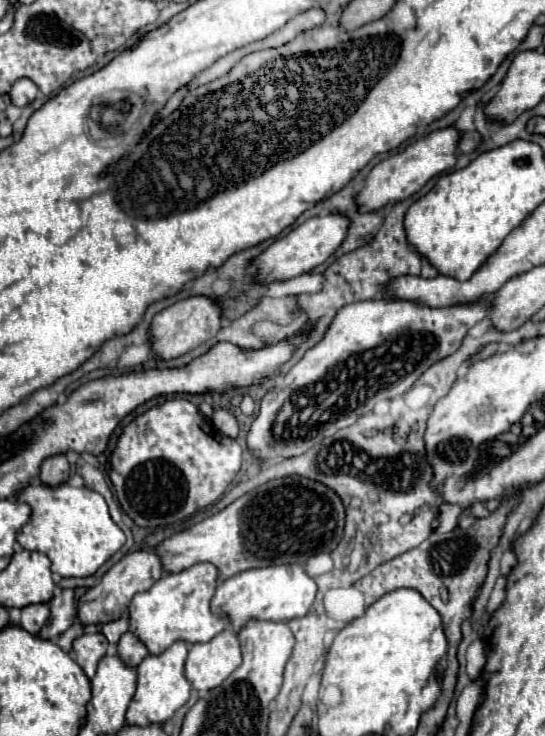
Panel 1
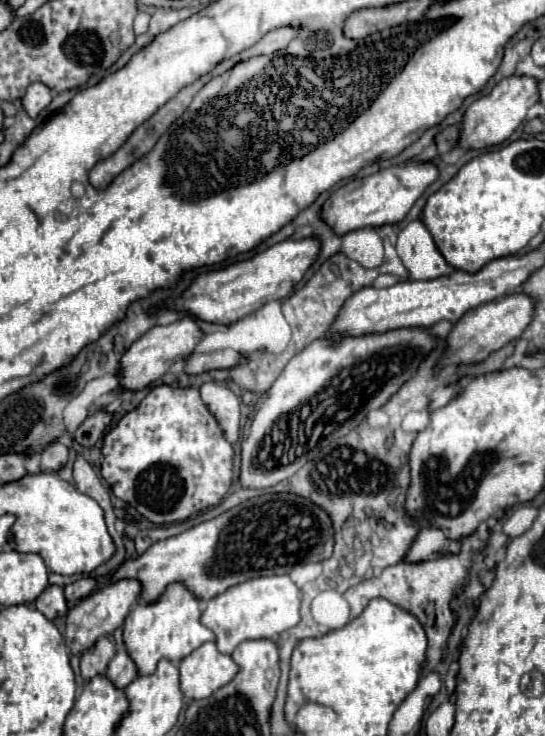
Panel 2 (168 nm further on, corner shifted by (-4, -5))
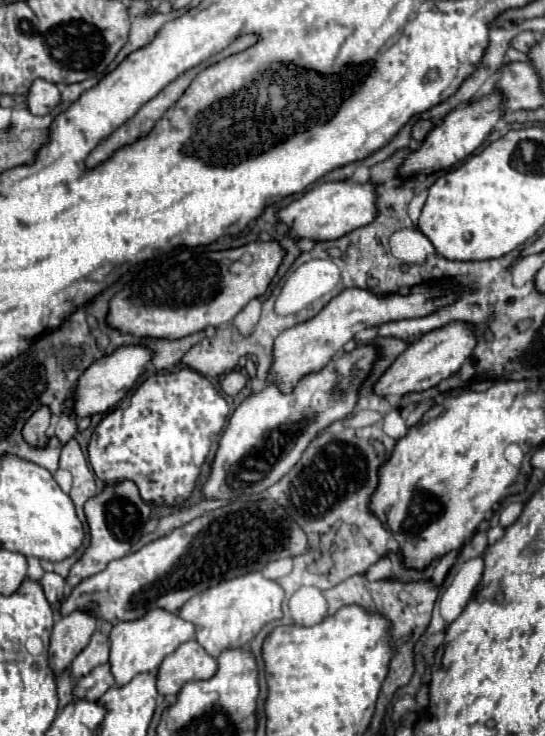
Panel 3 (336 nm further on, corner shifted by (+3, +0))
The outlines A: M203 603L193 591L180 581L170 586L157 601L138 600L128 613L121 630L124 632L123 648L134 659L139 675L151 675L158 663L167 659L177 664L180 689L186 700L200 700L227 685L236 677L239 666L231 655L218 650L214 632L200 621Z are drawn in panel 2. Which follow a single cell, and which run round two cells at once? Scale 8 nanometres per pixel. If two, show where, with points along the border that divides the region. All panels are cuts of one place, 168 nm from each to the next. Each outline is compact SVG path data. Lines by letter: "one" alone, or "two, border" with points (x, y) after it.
A: two, border (214, 640), (204, 642), (184, 656), (178, 664)

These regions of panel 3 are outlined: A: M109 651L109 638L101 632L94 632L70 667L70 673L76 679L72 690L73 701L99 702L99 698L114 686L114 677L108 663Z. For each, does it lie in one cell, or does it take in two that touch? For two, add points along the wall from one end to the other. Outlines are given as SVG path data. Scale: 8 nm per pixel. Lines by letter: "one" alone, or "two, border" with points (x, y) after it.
A: two, border (107, 663), (96, 665), (88, 673), (76, 679)

